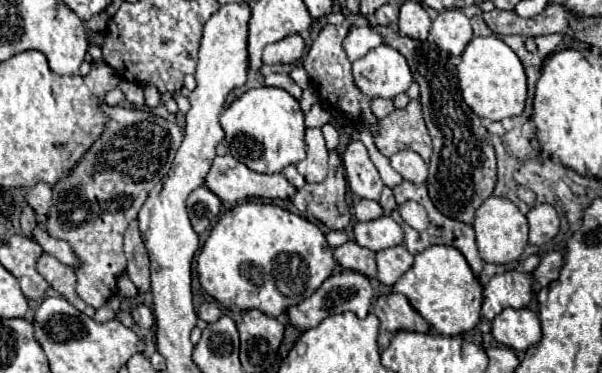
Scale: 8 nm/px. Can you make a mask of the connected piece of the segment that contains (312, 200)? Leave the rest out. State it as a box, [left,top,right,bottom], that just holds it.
[293,151,351,231]

